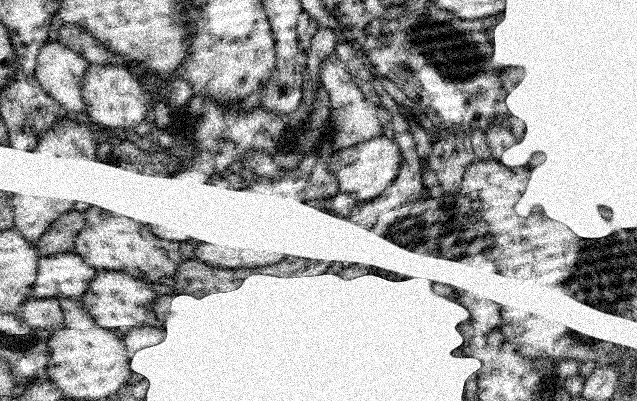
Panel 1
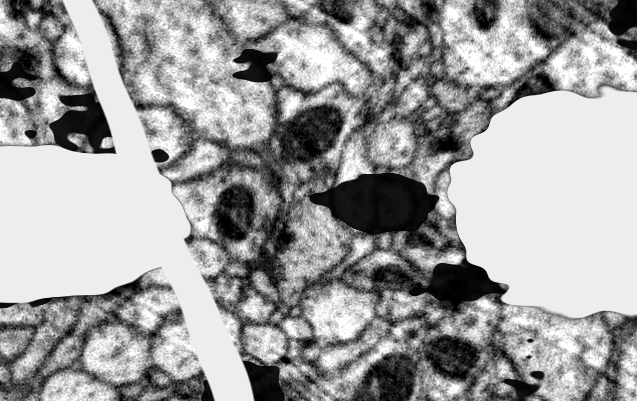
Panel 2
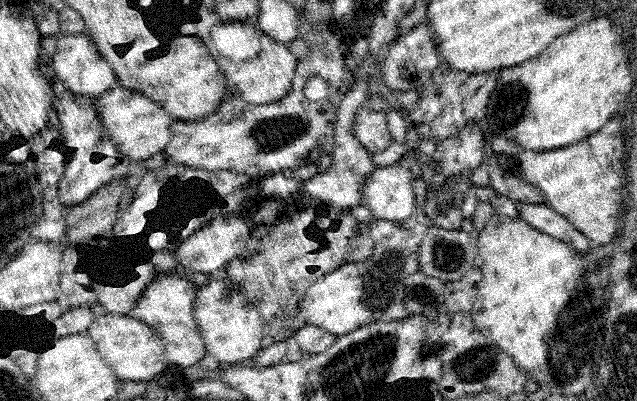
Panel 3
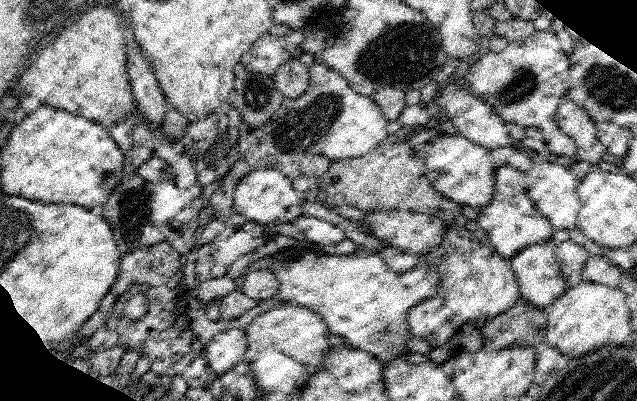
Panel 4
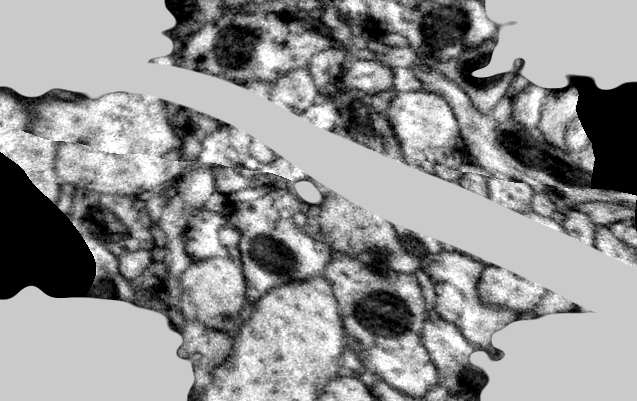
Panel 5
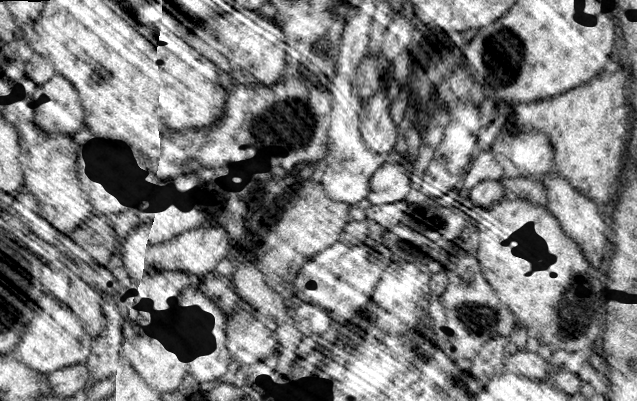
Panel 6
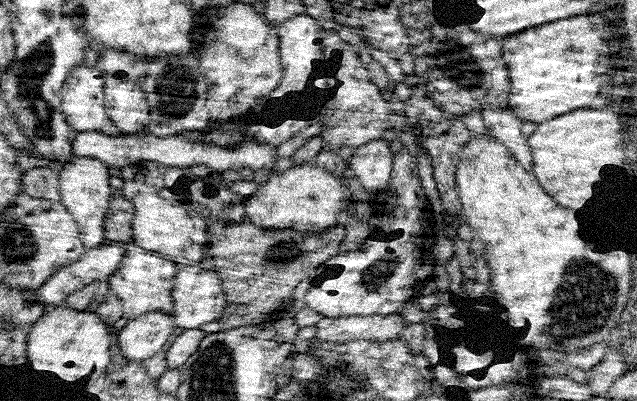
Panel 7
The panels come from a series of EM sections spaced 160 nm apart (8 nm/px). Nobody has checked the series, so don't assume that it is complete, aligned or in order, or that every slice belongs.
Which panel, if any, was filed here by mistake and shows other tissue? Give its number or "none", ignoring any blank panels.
none

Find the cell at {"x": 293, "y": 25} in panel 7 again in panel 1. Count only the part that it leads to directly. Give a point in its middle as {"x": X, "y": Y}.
{"x": 283, "y": 6}

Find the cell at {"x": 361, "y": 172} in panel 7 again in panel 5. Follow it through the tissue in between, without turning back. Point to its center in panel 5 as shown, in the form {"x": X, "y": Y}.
{"x": 292, "y": 94}

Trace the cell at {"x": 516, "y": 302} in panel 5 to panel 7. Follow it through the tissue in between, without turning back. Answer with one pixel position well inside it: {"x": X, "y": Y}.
{"x": 145, "y": 280}

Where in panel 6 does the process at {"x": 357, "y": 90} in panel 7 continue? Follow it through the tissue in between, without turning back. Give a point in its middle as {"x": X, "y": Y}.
{"x": 377, "y": 130}

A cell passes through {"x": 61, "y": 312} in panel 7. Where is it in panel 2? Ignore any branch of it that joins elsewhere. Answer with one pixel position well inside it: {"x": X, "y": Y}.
{"x": 69, "y": 396}

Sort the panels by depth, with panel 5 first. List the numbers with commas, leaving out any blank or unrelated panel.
5, 2, 6, 3, 4, 1, 7

